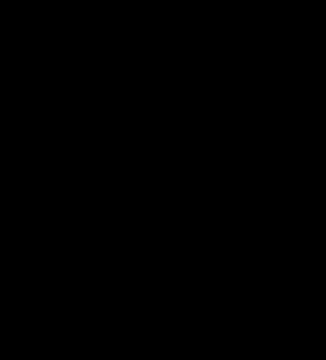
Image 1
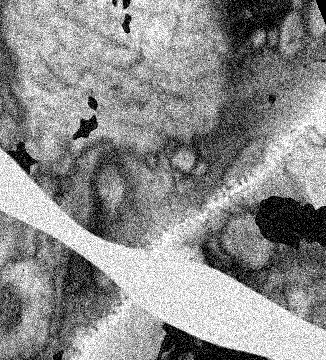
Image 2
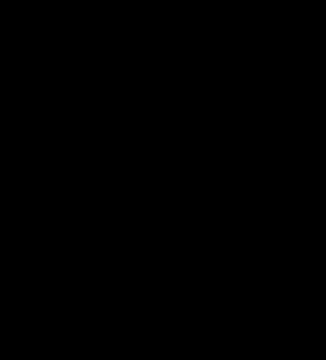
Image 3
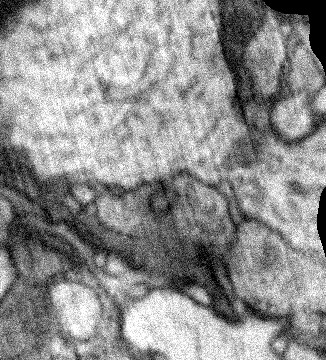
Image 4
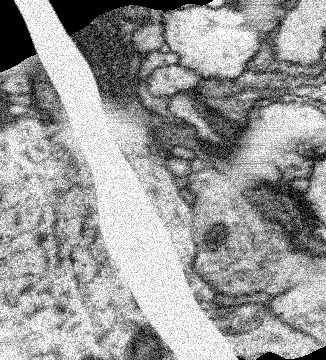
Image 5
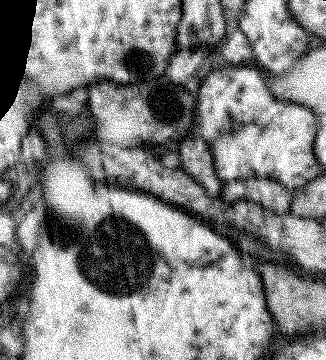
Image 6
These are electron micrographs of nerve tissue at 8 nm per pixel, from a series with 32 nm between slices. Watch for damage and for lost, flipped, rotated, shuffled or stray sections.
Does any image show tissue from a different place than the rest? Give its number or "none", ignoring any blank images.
6

